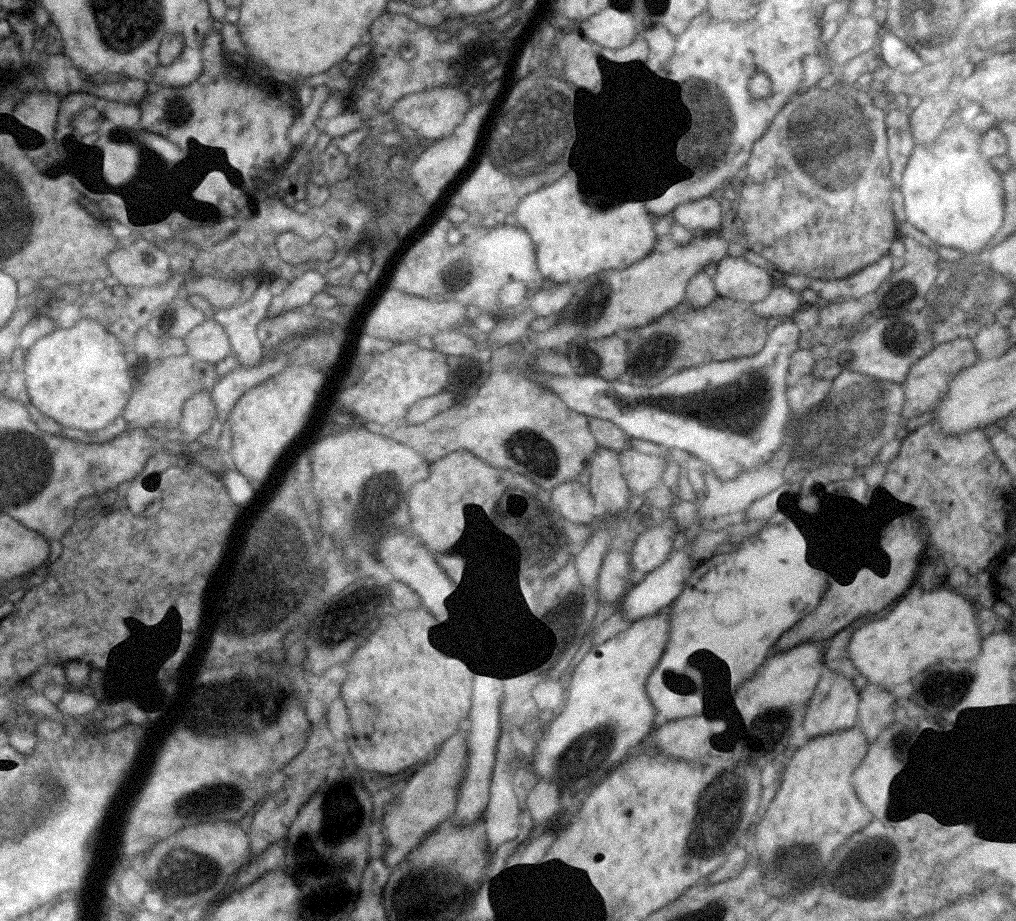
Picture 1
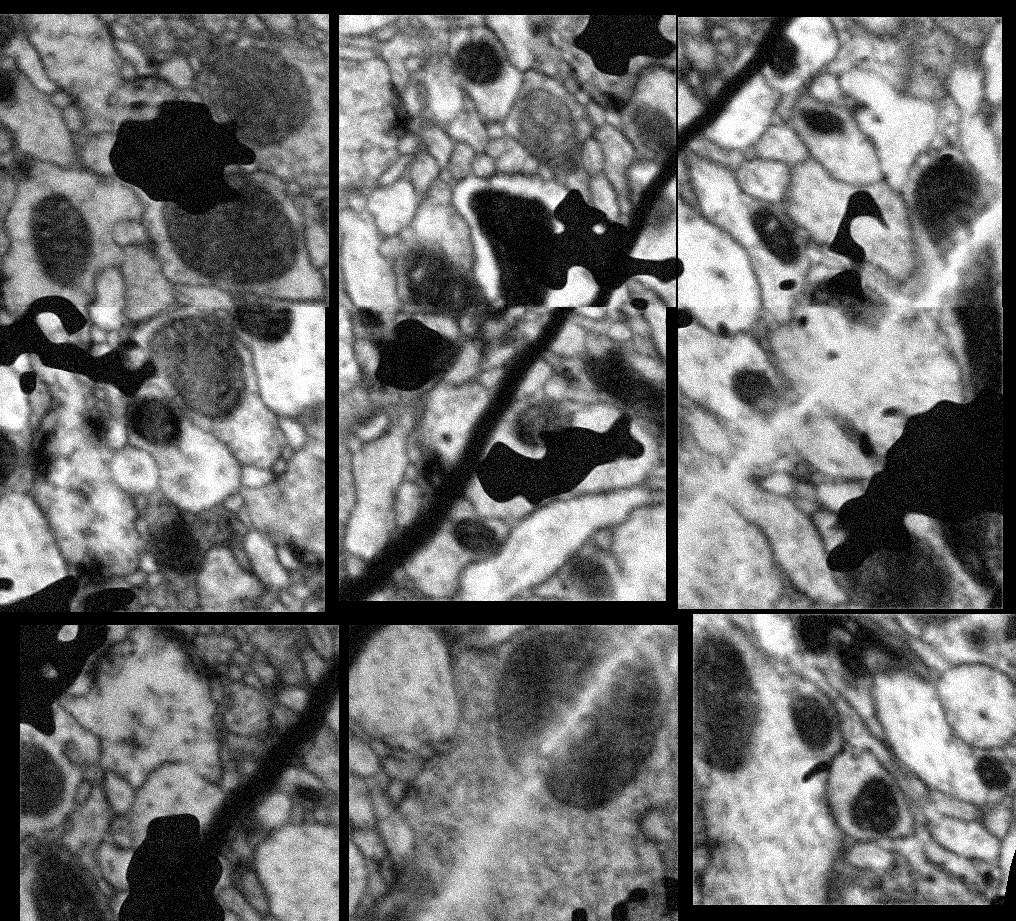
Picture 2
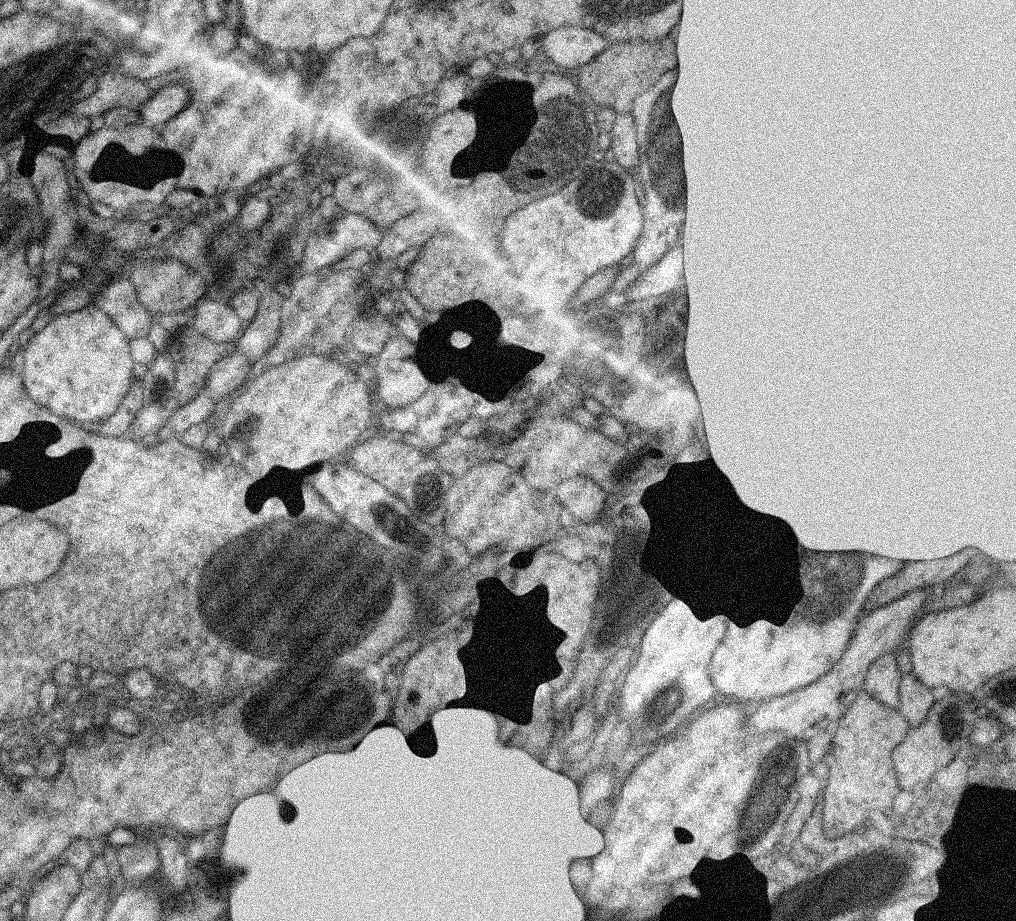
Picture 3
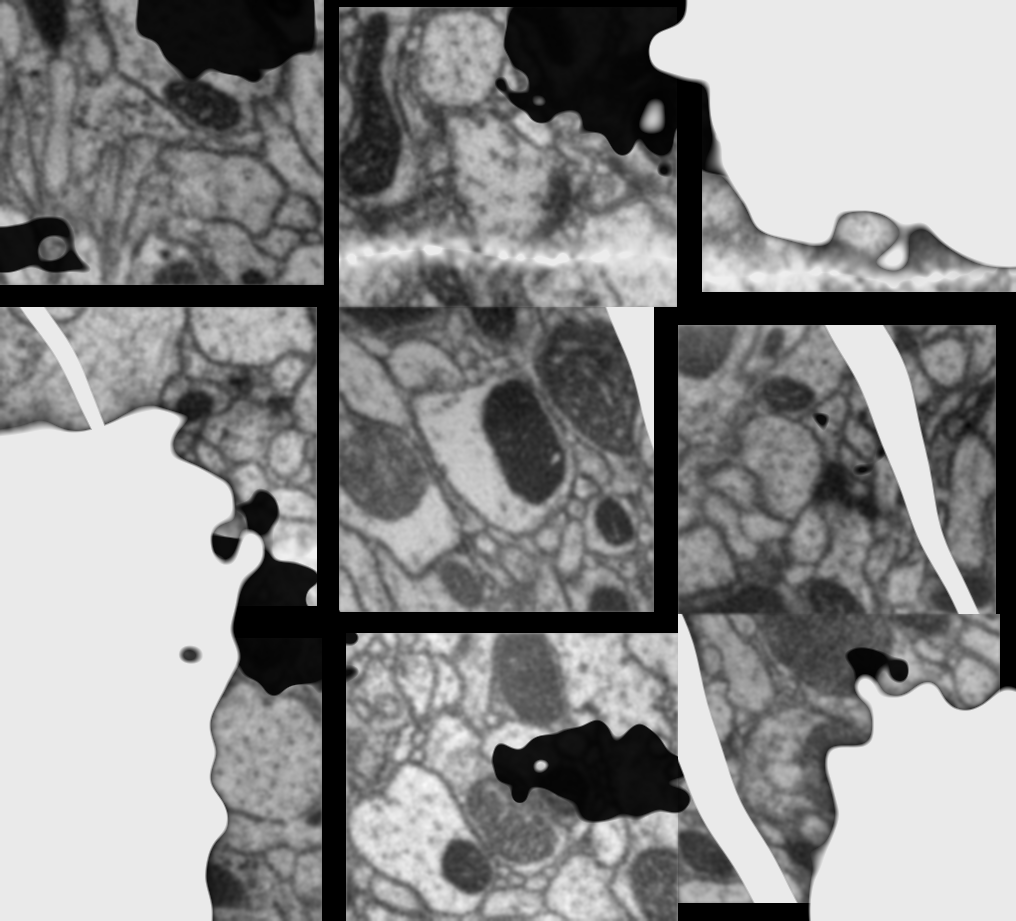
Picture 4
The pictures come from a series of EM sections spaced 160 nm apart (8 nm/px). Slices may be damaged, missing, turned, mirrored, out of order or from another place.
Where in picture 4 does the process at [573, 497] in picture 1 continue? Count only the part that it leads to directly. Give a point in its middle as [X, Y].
[808, 540]

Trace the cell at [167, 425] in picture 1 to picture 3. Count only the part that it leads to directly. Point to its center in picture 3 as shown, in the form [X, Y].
[193, 359]

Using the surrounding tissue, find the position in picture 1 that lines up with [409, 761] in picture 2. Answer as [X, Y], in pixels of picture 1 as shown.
[225, 449]

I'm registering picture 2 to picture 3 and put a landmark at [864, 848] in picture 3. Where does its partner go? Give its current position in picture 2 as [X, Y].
[918, 215]

